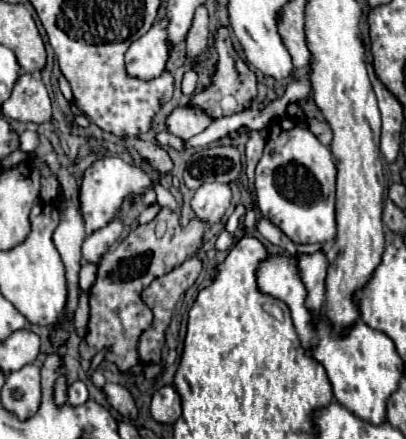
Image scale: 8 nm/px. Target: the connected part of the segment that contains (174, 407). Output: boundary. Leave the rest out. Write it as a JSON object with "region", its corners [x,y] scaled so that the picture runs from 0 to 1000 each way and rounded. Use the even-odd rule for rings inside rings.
{"region":[[[421,877],[397,882],[377,900],[372,945],[387,964],[431,964],[446,950],[446,909]]]}

